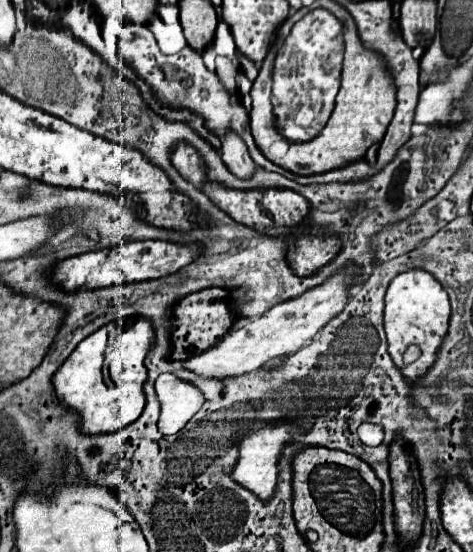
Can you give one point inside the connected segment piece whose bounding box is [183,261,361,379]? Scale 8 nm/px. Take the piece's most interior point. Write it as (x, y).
(287, 326)

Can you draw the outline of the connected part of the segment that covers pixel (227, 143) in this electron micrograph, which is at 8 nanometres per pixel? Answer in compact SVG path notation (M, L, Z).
M227 131L223 135L221 159L231 169L231 173L235 173L237 177L251 177L255 171L255 163L249 157L247 145L241 139L241 135L237 135L235 131Z

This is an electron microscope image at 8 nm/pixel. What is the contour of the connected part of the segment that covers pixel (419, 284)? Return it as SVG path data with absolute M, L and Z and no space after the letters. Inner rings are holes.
M409 269L409 271L399 273L389 283L387 293L385 293L385 333L389 341L389 355L393 357L393 361L397 363L397 367L409 381L415 381L433 365L435 353L447 333L449 313L451 313L451 307L449 307L447 291L429 271ZM411 343L419 345L421 357L415 363L405 365L403 351Z

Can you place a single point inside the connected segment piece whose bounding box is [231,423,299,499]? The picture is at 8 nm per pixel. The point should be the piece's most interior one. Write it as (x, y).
(256, 469)

